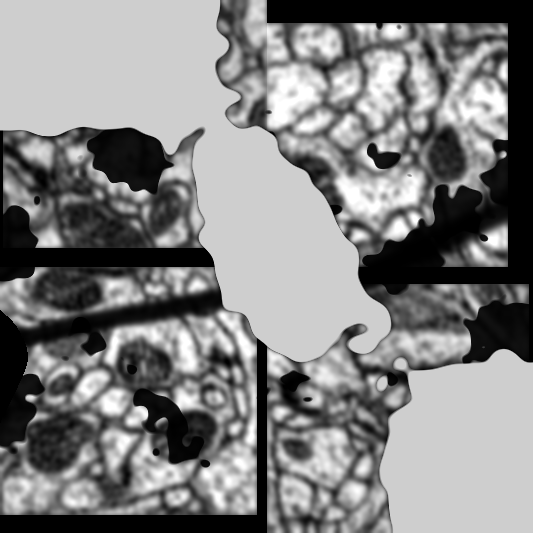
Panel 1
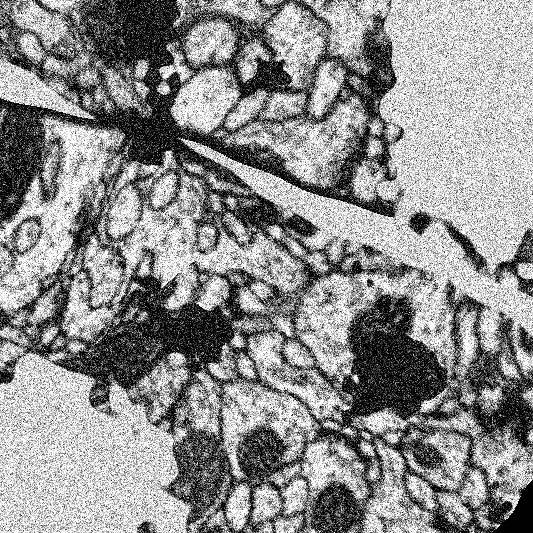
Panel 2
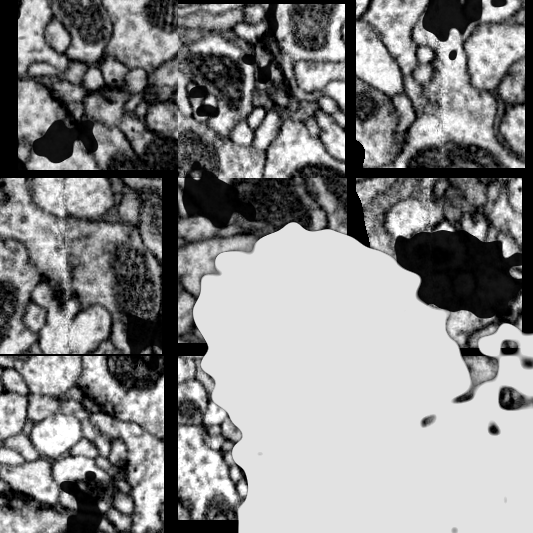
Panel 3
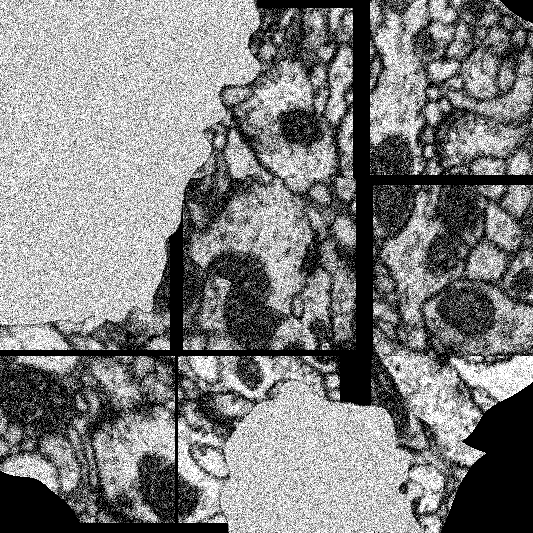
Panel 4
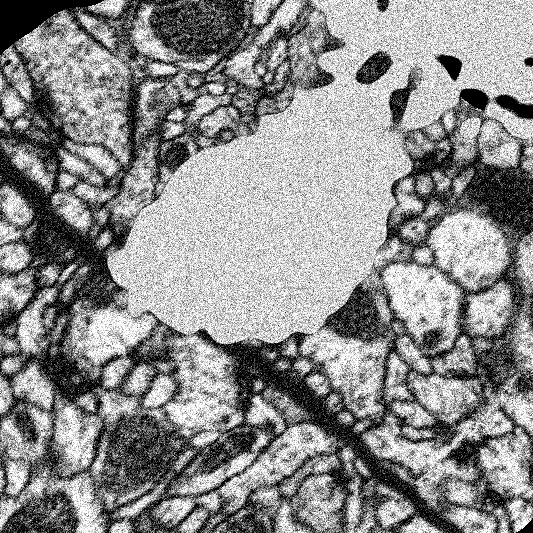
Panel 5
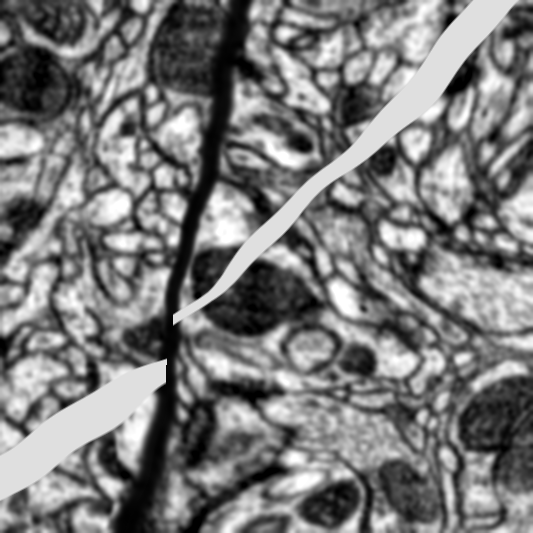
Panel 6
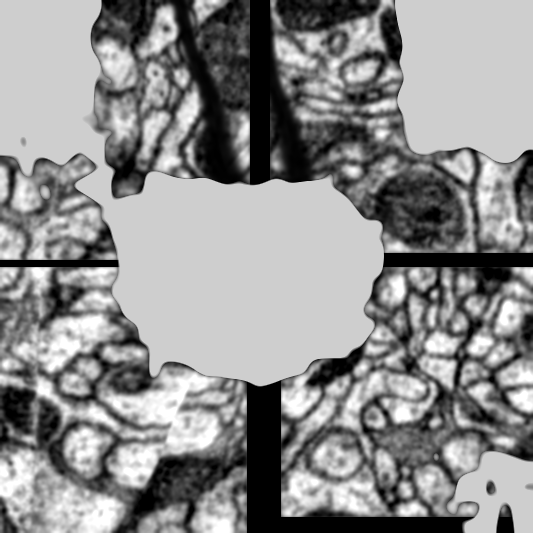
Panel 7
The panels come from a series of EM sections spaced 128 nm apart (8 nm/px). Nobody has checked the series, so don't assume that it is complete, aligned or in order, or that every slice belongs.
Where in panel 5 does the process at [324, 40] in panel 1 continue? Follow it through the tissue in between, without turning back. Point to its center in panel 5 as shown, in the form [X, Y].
[487, 313]

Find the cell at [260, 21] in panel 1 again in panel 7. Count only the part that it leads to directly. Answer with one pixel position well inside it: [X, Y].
[177, 434]

